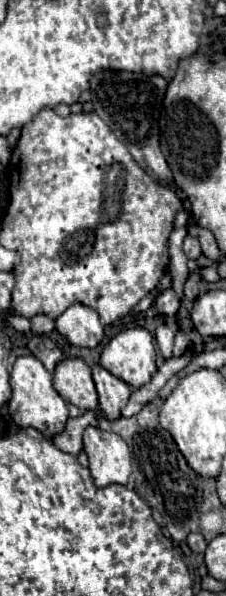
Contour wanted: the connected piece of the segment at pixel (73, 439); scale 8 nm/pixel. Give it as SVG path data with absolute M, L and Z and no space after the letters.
M83 413L81 417L71 417L67 421L67 427L63 433L55 435L53 443L57 449L61 449L63 453L69 453L69 455L79 455L81 449L83 449L83 441L81 441L81 435L85 431L85 427L89 425L97 425L97 417L101 417L101 413Z

